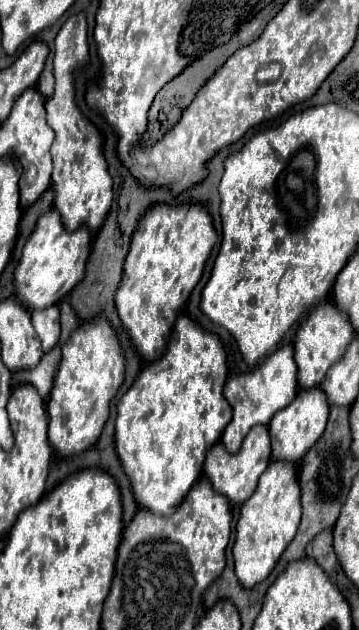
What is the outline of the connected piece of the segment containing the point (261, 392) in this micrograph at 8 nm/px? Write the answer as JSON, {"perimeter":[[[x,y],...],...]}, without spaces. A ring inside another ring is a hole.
{"perimeter":[[[284,345],[278,351],[274,351],[264,361],[264,365],[260,369],[256,369],[254,373],[236,375],[236,377],[228,379],[228,383],[224,387],[224,395],[226,395],[228,403],[232,405],[232,409],[234,409],[234,417],[222,433],[222,443],[224,443],[226,451],[238,453],[246,433],[254,425],[268,425],[270,419],[274,417],[274,413],[284,409],[296,397],[296,393],[298,393],[296,371],[298,371],[298,367],[294,363],[294,349],[292,349],[292,345]]]}

